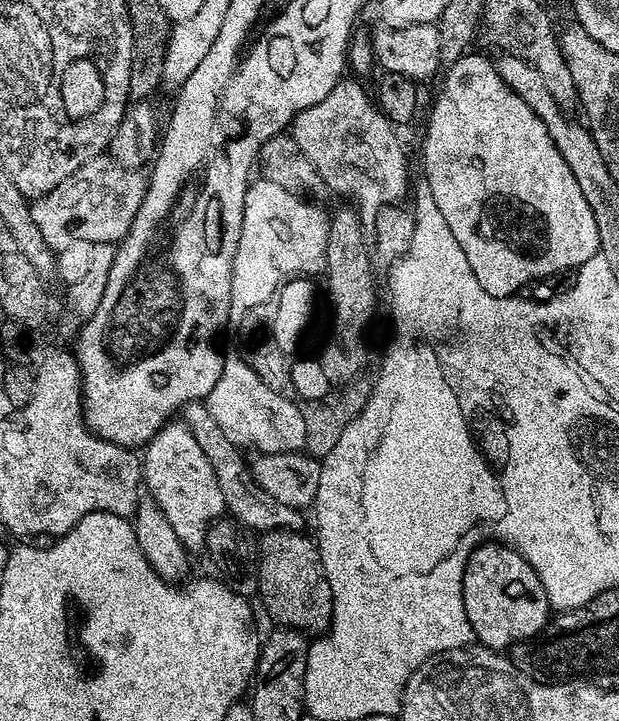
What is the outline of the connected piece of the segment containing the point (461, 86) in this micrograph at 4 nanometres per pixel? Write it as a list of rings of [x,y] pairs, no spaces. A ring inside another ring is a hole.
[[[467,54],[458,58],[453,64],[447,65],[443,73],[444,85],[432,104],[432,113],[428,116],[428,129],[424,132],[424,177],[430,186],[430,194],[434,194],[434,202],[438,210],[442,210],[442,218],[446,218],[446,226],[450,226],[450,234],[458,241],[458,246],[466,253],[466,262],[470,262],[470,270],[474,270],[474,278],[478,278],[478,286],[486,290],[491,296],[514,296],[531,280],[541,280],[547,276],[553,276],[559,272],[579,270],[590,258],[598,255],[600,250],[600,235],[598,234],[598,222],[594,222],[594,210],[590,210],[590,202],[586,202],[586,194],[578,186],[578,178],[574,178],[574,170],[562,158],[558,146],[554,144],[554,138],[550,136],[550,130],[526,106],[526,102],[496,72],[495,63],[484,56]]]

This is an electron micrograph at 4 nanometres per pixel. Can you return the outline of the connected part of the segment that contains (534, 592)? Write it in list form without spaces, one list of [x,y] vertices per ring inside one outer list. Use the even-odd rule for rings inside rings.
[[[499,542],[481,544],[470,554],[464,567],[464,605],[473,637],[483,647],[493,650],[508,650],[514,644],[539,636],[548,627],[550,619],[548,595],[538,574],[530,566],[530,562],[522,558],[522,554],[518,554],[507,544]]]

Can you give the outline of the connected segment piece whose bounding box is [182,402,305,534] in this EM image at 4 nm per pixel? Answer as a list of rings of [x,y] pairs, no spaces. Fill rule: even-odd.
[[[197,402],[185,406],[182,409],[182,420],[187,424],[190,434],[194,434],[198,446],[202,446],[210,466],[214,466],[218,486],[222,486],[224,505],[233,521],[256,534],[273,532],[279,528],[300,530],[305,527],[303,525],[305,513],[301,509],[285,506],[283,502],[278,502],[278,498],[270,498],[266,490],[262,490],[252,481],[249,461],[247,459],[244,461],[245,453],[237,444],[230,442],[230,438],[226,438],[222,426],[218,426],[218,422],[214,422],[214,418],[210,415],[207,403]]]

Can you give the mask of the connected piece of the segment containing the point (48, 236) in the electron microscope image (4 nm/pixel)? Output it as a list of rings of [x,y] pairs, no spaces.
[[[101,154],[88,160],[86,166],[82,166],[73,176],[66,178],[66,182],[62,182],[54,190],[33,199],[30,207],[34,222],[40,228],[46,246],[50,246],[53,252],[58,253],[66,246],[72,245],[73,242],[116,244],[123,240],[142,206],[142,200],[146,198],[147,190],[148,180],[143,171],[123,168],[120,163],[112,159],[111,155]]]

